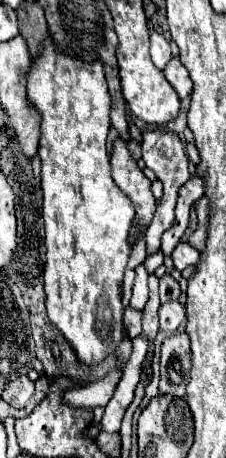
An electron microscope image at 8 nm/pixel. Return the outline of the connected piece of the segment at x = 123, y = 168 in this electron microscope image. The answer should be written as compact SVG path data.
M120 136L114 140L112 178L120 186L120 190L132 200L132 204L136 208L134 228L132 228L132 236L130 236L130 242L134 242L136 224L142 224L142 226L150 224L150 220L154 216L154 208L156 208L156 198L150 190L150 180L146 178L146 174L138 168L136 160L132 158L132 154L128 150L128 142Z

